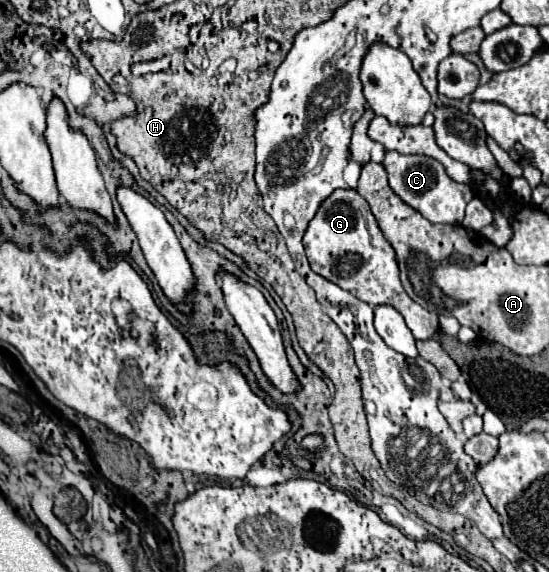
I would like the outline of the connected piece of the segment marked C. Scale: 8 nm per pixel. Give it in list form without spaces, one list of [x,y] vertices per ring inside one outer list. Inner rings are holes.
[[[387,152],[383,166],[389,174],[391,190],[403,202],[407,202],[417,212],[421,212],[429,222],[439,222],[439,224],[461,224],[463,222],[465,206],[475,198],[475,192],[465,184],[451,182],[451,178],[445,174],[439,162],[435,162],[433,158],[423,158],[423,156],[403,156],[395,152]]]

